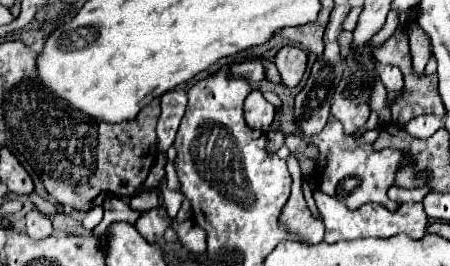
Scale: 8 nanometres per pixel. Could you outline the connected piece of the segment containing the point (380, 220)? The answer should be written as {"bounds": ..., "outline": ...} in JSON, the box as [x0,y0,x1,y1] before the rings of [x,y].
{"bounds":[313,189,429,243],"outline":[[[319,189],[313,191],[313,199],[317,203],[317,209],[325,223],[325,243],[337,243],[337,241],[351,241],[351,239],[363,239],[363,237],[393,237],[399,233],[409,235],[411,239],[421,239],[425,235],[425,227],[429,225],[429,219],[423,211],[423,203],[401,203],[397,211],[389,211],[387,207],[381,207],[379,203],[367,203],[355,211],[349,211],[341,201],[321,193]]]}

